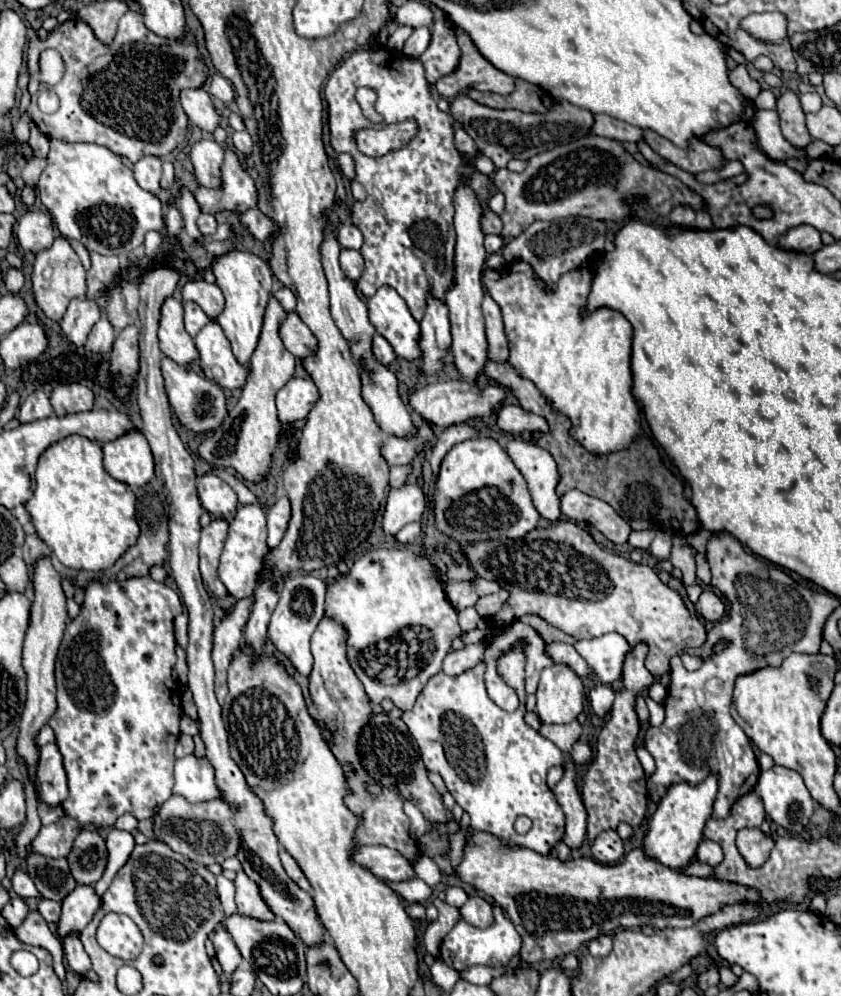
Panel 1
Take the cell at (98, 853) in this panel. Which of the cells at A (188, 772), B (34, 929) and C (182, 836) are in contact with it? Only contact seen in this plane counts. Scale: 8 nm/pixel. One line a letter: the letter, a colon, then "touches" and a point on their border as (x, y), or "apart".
A: apart
B: apart
C: apart

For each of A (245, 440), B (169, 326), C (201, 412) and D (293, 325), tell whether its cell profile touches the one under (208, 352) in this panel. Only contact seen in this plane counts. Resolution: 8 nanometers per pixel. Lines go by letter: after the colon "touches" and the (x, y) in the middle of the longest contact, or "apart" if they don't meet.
A: touches (245, 380)
B: touches (196, 348)
C: touches (213, 381)
D: apart

